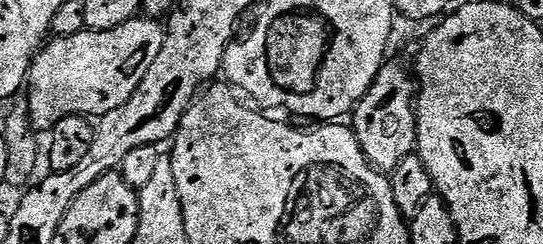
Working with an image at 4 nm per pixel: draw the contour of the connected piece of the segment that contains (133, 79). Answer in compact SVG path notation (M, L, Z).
M135 18L116 26L112 30L95 32L87 30L75 36L60 36L51 39L39 51L30 66L28 77L28 99L30 105L30 123L35 129L53 129L64 118L69 116L85 116L101 118L112 110L124 106L132 98L132 94L144 82L144 74L152 70L152 62L156 62L156 54L164 50L167 29L162 28L157 19Z

